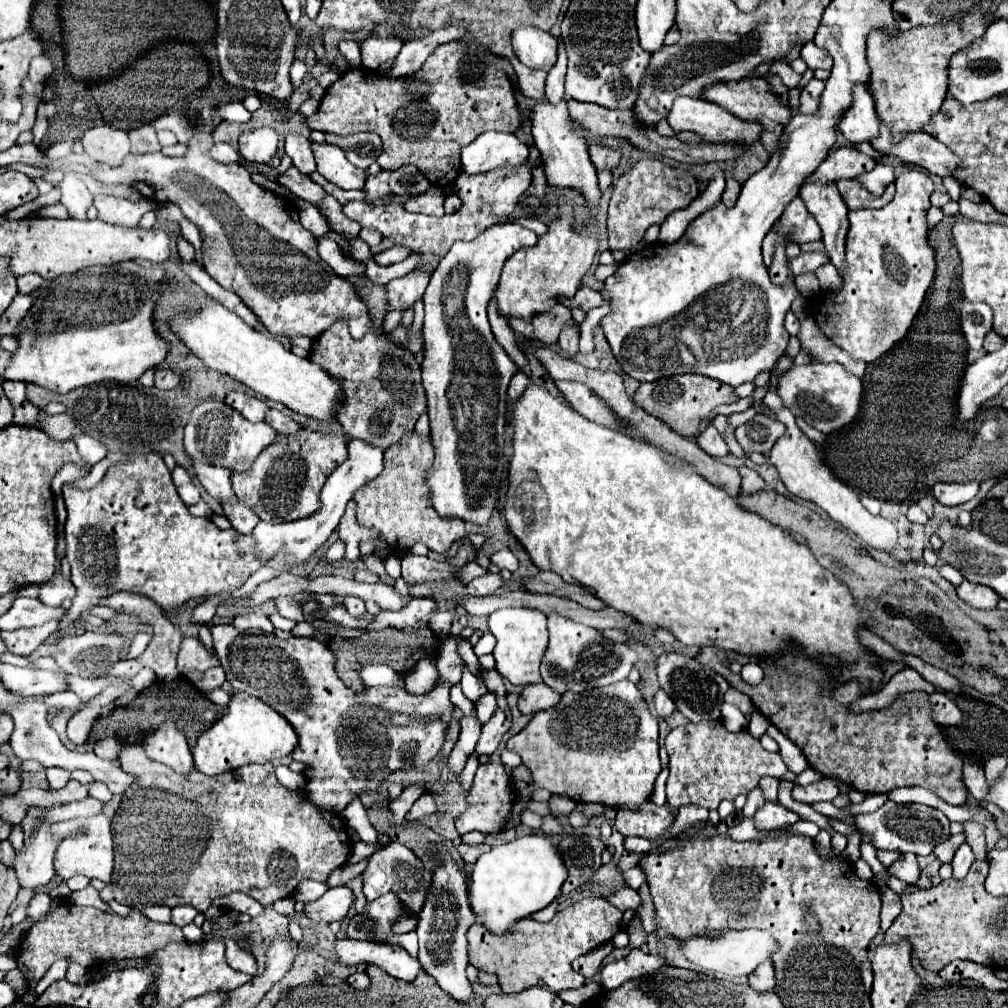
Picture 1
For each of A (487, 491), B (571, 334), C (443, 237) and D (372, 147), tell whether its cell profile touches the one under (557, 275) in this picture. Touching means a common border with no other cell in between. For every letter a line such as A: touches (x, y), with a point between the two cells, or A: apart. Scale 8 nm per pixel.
A: touches (508, 258)
B: apart
C: apart
D: apart

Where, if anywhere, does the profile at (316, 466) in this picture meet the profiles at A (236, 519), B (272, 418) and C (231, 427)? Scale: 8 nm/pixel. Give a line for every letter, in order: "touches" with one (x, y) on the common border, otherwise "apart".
A: touches (247, 505)
B: touches (289, 435)
C: touches (255, 457)

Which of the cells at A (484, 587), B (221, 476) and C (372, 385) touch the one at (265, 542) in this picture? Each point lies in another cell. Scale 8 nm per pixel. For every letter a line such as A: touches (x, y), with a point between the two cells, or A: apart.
A: apart
B: apart
C: touches (367, 442)

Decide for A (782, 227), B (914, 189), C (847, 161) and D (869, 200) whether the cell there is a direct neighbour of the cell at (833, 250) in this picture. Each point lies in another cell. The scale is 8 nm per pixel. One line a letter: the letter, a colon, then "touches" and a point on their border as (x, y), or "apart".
A: touches (812, 216)
B: touches (845, 241)
C: touches (821, 181)
D: touches (841, 196)

